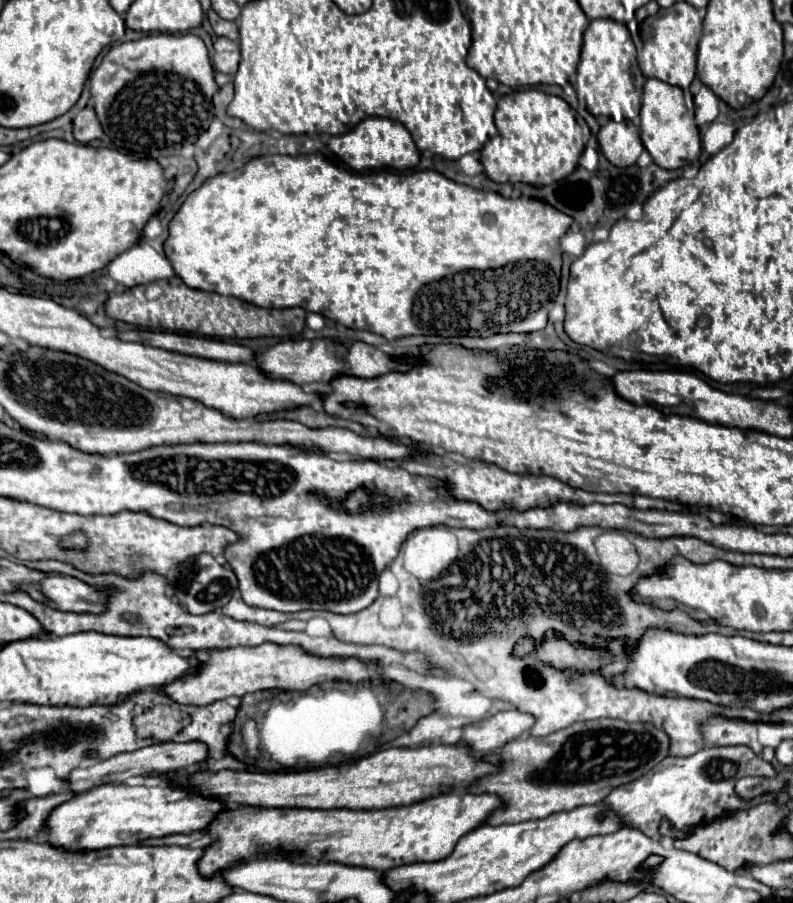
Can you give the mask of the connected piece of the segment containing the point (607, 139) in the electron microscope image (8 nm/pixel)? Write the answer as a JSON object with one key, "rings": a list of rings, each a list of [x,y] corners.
{"rings":[[[610,120],[598,132],[598,144],[604,156],[618,168],[626,168],[636,164],[644,146],[640,140],[640,132],[632,122],[614,122]]]}

